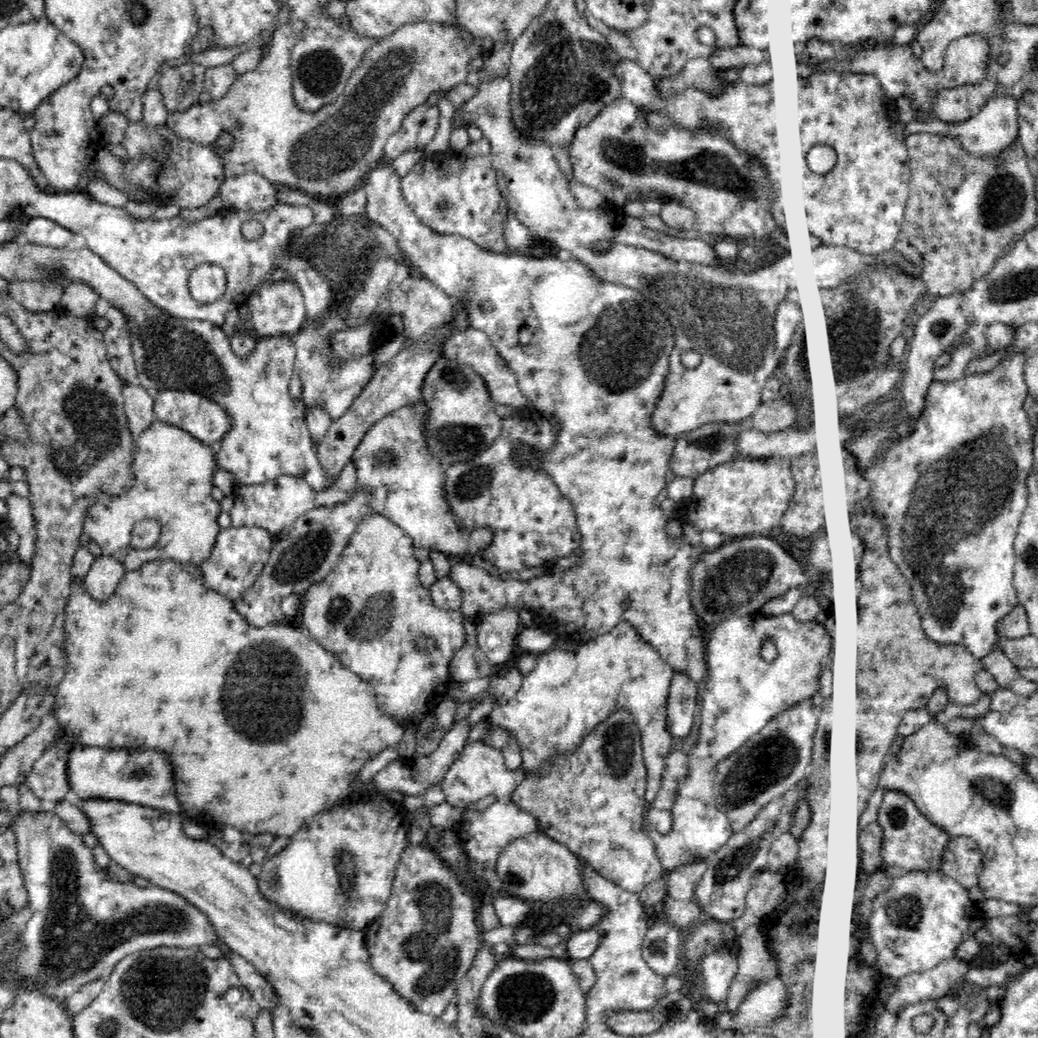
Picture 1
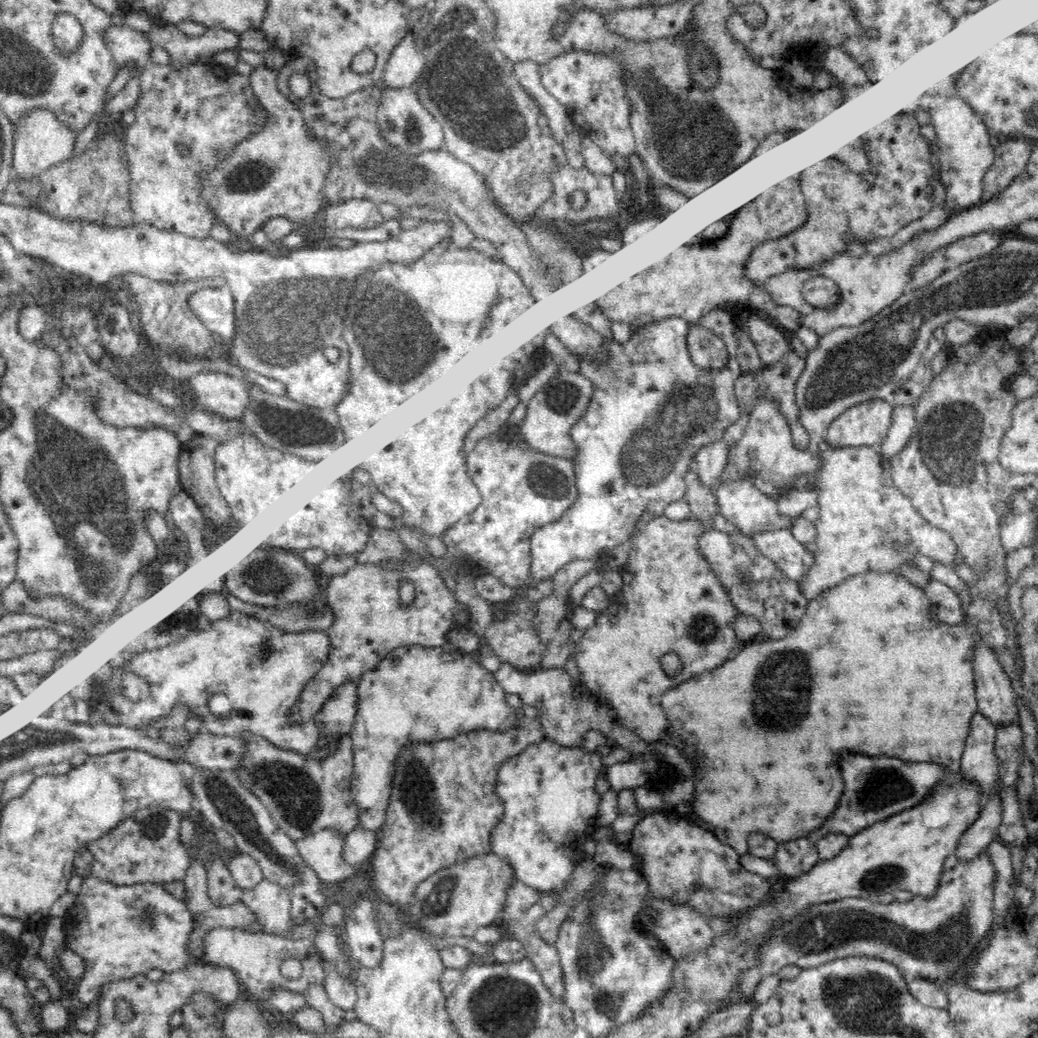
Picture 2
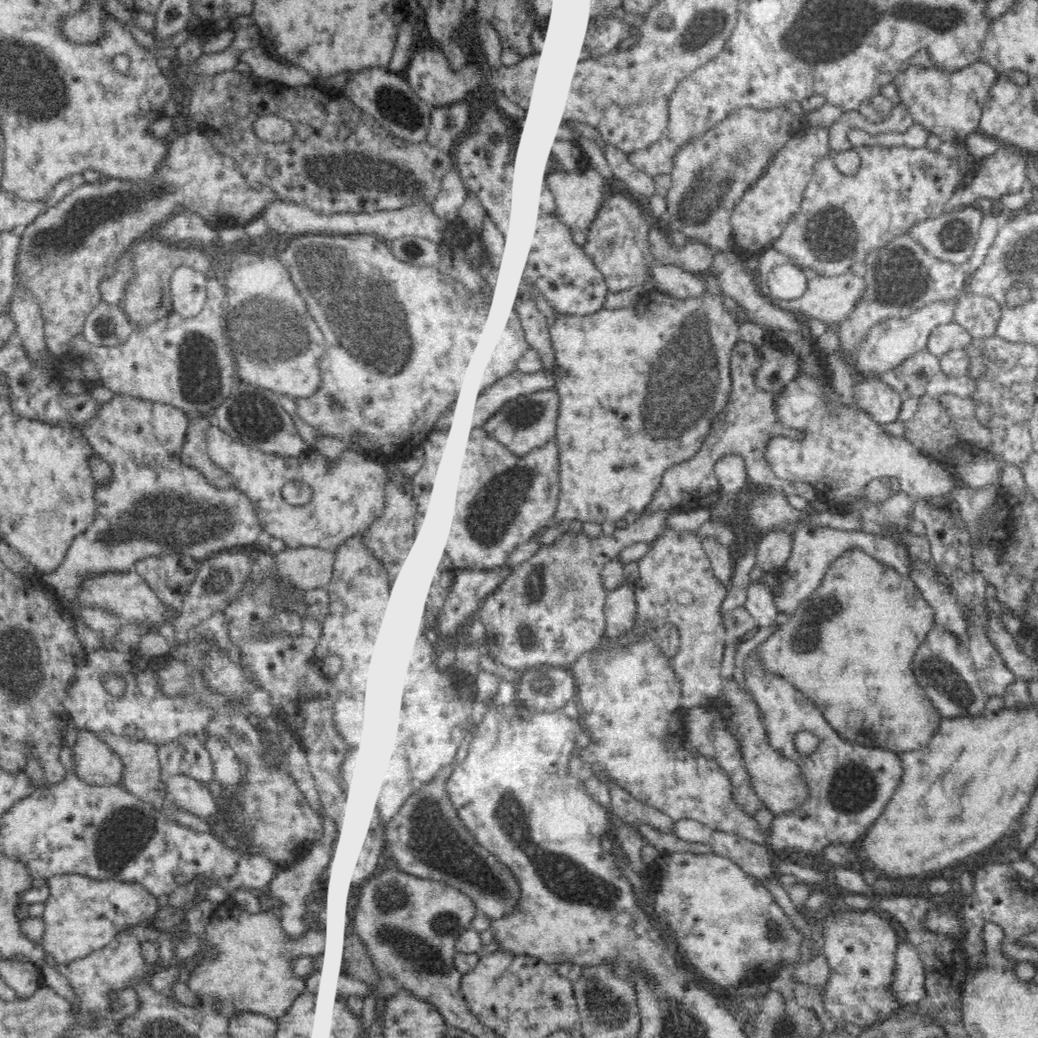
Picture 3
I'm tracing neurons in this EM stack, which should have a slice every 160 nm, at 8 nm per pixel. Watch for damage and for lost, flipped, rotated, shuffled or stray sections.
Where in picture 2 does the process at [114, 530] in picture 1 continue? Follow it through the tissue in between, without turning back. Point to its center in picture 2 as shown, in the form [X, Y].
[866, 525]

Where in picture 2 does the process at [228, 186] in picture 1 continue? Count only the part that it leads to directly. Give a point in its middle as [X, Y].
[672, 280]

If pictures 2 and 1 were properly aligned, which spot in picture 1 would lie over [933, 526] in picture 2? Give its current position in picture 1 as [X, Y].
[114, 508]

